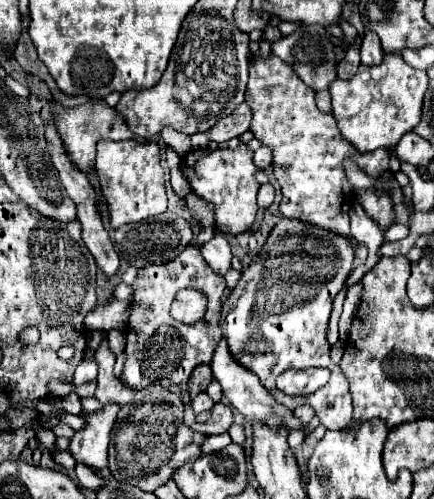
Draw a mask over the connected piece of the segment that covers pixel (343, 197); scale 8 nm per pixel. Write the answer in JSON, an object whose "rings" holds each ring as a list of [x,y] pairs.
{"rings":[[[260,50],[252,54],[246,104],[252,108],[250,132],[274,152],[272,168],[282,190],[282,216],[298,218],[302,222],[348,236],[348,210],[352,206],[354,190],[346,180],[342,160],[354,158],[370,178],[376,178],[388,170],[388,150],[358,154],[358,150],[354,150],[354,146],[350,146],[350,142],[338,134],[332,112],[318,110],[316,92],[310,90],[310,86],[306,86],[298,74],[294,74],[292,66],[280,62],[280,58],[272,52],[268,58],[262,58]]]}

